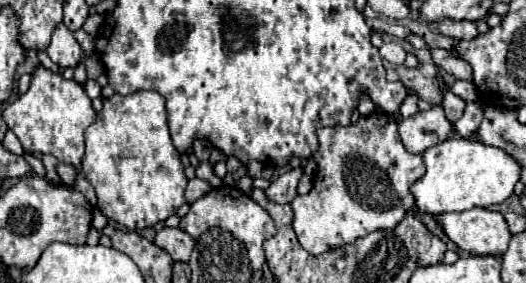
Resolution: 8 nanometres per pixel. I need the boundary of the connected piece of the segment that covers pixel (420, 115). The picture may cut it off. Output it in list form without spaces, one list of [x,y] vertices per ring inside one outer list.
[[[433,106],[427,112],[417,112],[415,116],[401,120],[399,134],[409,152],[423,154],[427,148],[447,140],[453,134],[453,126],[445,120],[443,108]]]

